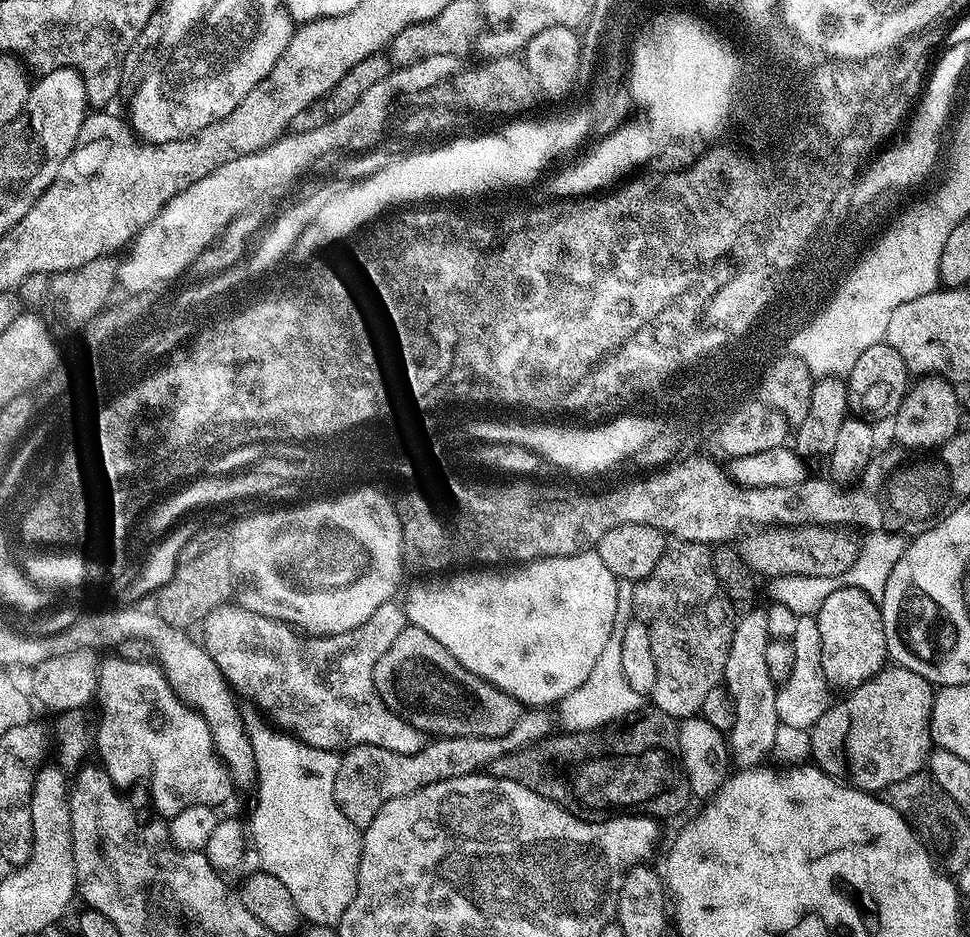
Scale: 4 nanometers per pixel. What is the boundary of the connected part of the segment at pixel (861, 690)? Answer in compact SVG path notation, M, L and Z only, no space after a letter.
M885 666L881 668L878 675L867 680L862 686L851 689L847 693L845 700L829 703L826 714L822 714L822 718L818 718L818 722L814 722L814 726L810 729L808 737L810 738L810 750L812 751L810 760L815 767L821 768L828 776L843 778L854 788L860 788L864 792L873 794L883 793L890 786L894 786L894 782L902 782L906 778L910 778L914 773L921 771L927 765L928 753L932 751L934 745L932 735L928 727L930 726L930 714L932 713L932 697L934 695L933 685L929 684L926 678L922 678L922 674L914 674L914 670L906 670L899 666Z

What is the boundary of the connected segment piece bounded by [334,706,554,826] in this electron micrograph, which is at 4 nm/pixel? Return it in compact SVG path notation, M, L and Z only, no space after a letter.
M532 706L527 710L521 711L518 723L515 724L514 730L510 730L510 734L502 734L501 736L495 736L494 738L486 738L485 736L449 736L447 738L436 738L431 742L425 743L422 750L418 750L414 754L394 754L394 750L382 750L382 746L370 746L369 744L354 744L351 748L347 749L340 756L340 773L336 779L336 785L334 786L334 794L336 795L336 801L340 803L340 809L346 814L346 818L350 818L350 822L354 822L358 826L366 826L374 819L377 814L382 810L382 806L386 806L386 802L390 802L390 798L402 798L406 794L416 792L420 788L430 786L434 782L439 780L449 780L455 776L471 776L479 773L481 770L487 769L490 762L494 762L494 758L502 758L502 754L510 754L516 752L519 748L528 748L532 744L538 743L540 740L547 740L553 735L554 729L552 729L552 718L554 722L554 716L552 716L547 707L544 706Z

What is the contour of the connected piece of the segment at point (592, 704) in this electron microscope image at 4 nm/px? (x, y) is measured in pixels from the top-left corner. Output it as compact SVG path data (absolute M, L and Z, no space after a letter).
M614 634L609 638L606 650L602 650L598 662L594 662L590 678L586 678L586 682L582 682L578 690L566 694L559 703L558 718L564 722L565 729L573 732L591 732L592 729L603 728L614 720L623 720L640 707L642 697L638 694L638 690L631 688L630 682L626 682L626 674L622 674L622 638L619 634Z

